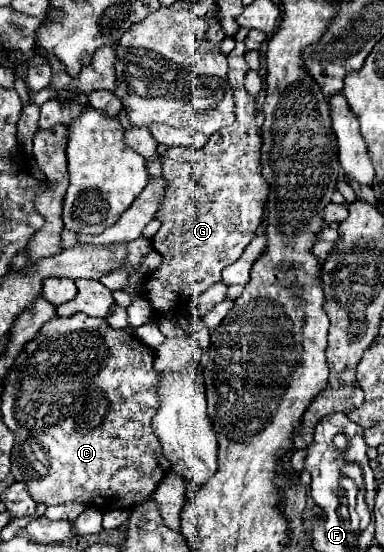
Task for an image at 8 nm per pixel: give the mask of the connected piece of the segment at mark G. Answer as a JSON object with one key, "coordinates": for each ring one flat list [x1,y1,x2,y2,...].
{"coordinates":[[235,40,235,50,227,56,229,60,229,82,237,102,237,120,233,126,227,126,215,132,203,148,185,148,175,146,169,148,163,156,163,178,167,180,167,194,161,202,157,218,163,222,159,232,153,236,153,248,161,254,161,266,149,274,149,282,143,282,143,292,149,296,147,302,157,316,173,318,177,314,177,298,197,298,209,286,221,280,221,272,225,266,233,264,243,248,255,238,257,226,263,222,265,204,267,204,267,180,261,176,261,116,257,114,257,100,245,90,243,78,249,72,249,64,245,62,247,48,243,42]]}

